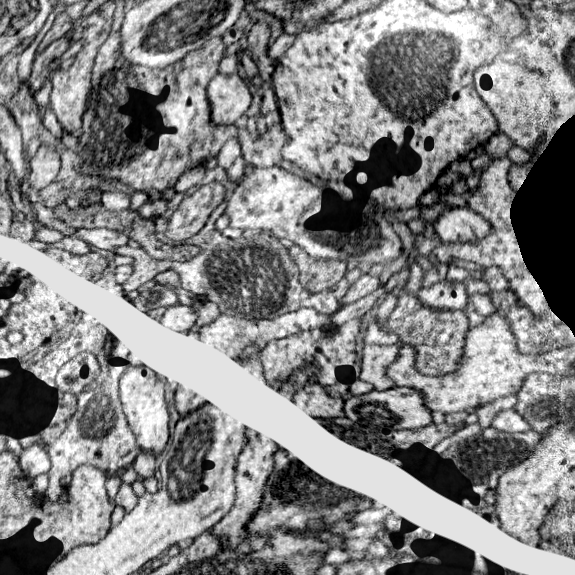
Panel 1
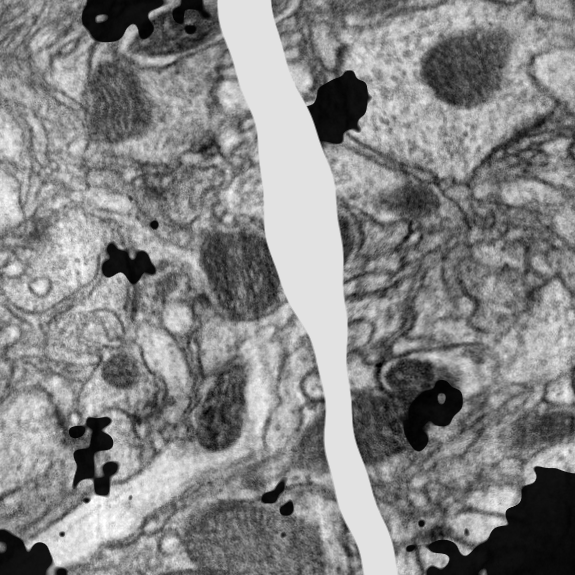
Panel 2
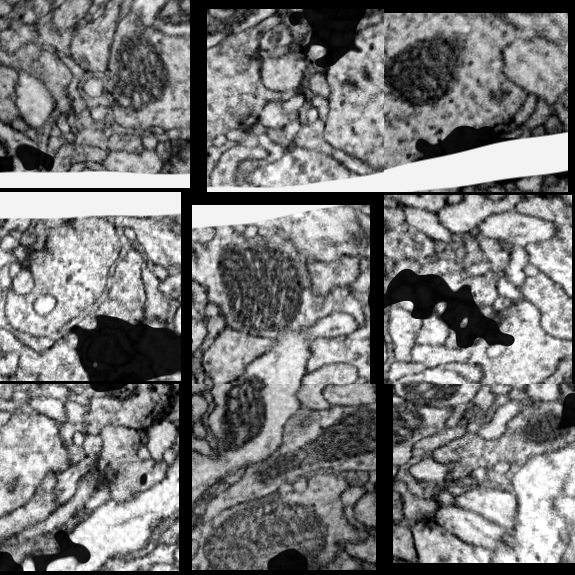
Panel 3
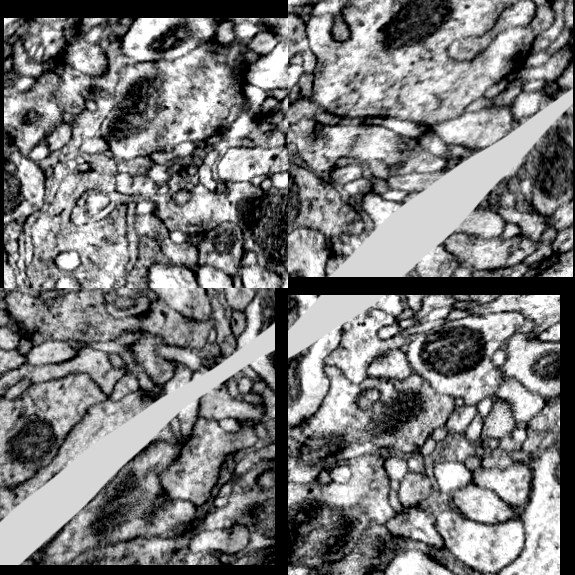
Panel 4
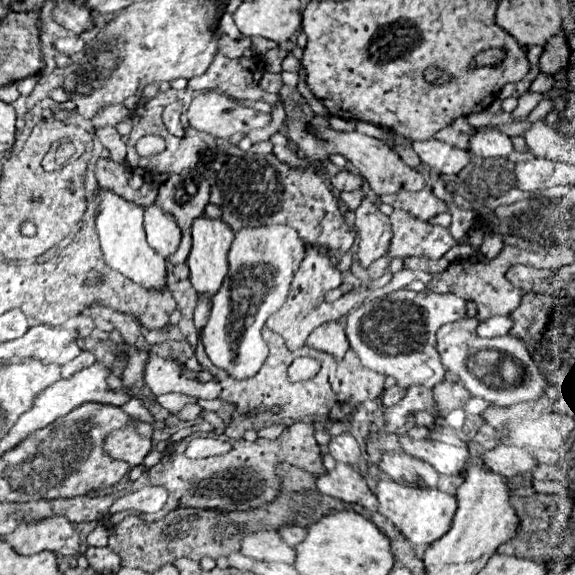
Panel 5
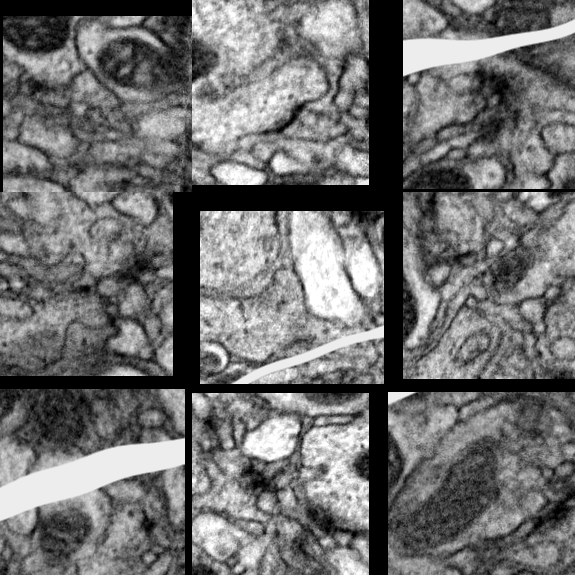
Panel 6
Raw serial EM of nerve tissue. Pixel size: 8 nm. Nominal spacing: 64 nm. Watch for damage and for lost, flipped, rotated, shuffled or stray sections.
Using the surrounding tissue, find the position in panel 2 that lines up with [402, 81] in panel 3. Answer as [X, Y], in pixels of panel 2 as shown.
[436, 79]

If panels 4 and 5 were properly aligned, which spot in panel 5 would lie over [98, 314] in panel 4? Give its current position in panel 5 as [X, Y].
[64, 290]

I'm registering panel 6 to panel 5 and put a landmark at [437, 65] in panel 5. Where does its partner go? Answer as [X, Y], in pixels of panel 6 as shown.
[238, 84]

